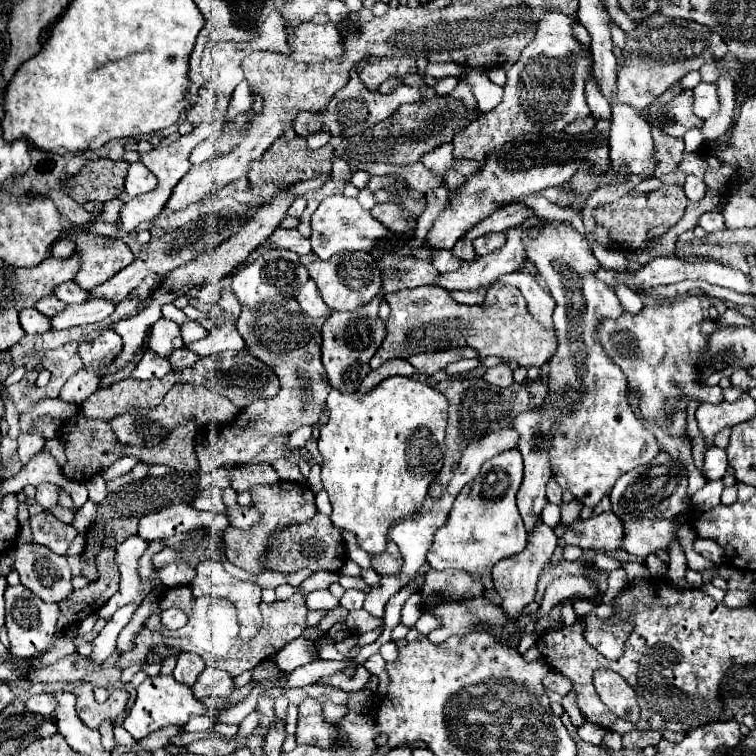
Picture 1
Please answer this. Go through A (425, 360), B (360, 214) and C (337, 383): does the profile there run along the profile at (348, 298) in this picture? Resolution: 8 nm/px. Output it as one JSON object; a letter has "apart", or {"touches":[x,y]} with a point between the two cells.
{"A":"apart","B":{"touches":[338,252]},"C":{"touches":[360,305]}}

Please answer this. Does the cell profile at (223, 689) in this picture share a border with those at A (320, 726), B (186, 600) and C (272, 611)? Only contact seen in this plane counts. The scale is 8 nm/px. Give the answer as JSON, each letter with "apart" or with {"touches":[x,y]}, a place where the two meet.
{"A":"apart","B":"apart","C":{"touches":[222,670]}}

